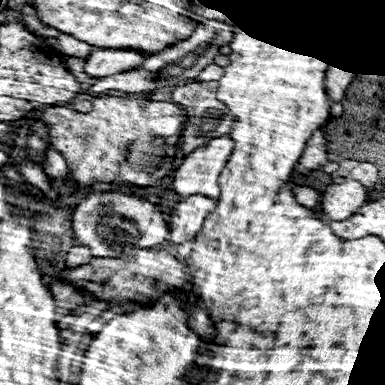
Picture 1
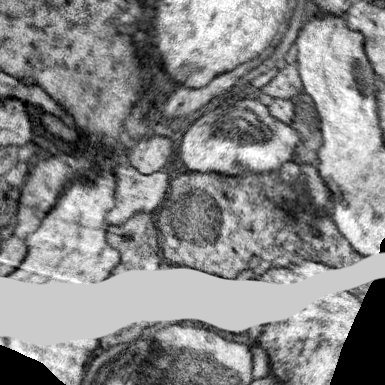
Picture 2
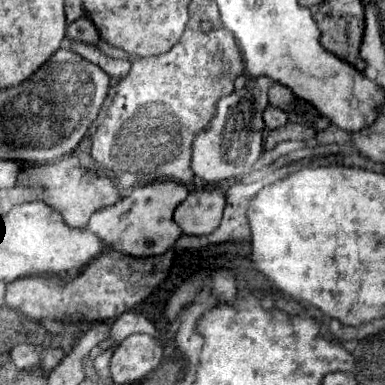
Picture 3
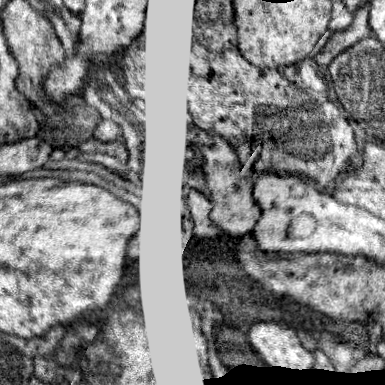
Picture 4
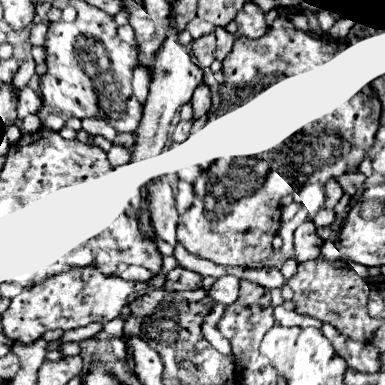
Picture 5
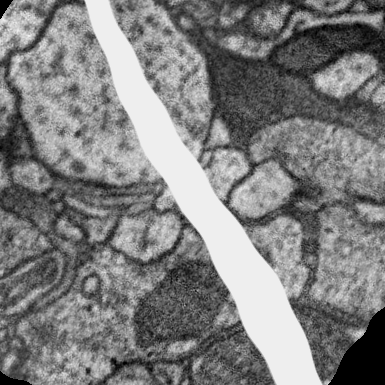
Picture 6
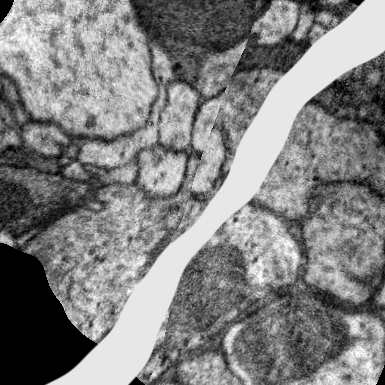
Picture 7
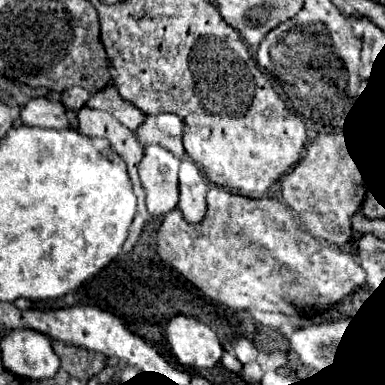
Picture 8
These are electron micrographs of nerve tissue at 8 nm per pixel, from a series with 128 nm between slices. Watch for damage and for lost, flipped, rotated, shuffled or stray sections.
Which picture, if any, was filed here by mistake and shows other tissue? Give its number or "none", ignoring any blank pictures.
5

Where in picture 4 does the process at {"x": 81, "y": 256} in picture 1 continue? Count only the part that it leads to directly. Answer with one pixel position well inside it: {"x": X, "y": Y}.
{"x": 106, "y": 131}

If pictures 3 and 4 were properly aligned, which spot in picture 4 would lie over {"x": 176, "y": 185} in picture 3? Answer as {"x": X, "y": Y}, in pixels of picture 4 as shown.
{"x": 266, "y": 178}

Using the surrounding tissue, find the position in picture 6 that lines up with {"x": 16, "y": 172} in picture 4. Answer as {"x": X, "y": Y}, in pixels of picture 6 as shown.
{"x": 28, "y": 154}

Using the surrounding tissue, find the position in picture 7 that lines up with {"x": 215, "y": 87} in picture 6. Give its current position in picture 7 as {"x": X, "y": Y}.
{"x": 139, "y": 17}

